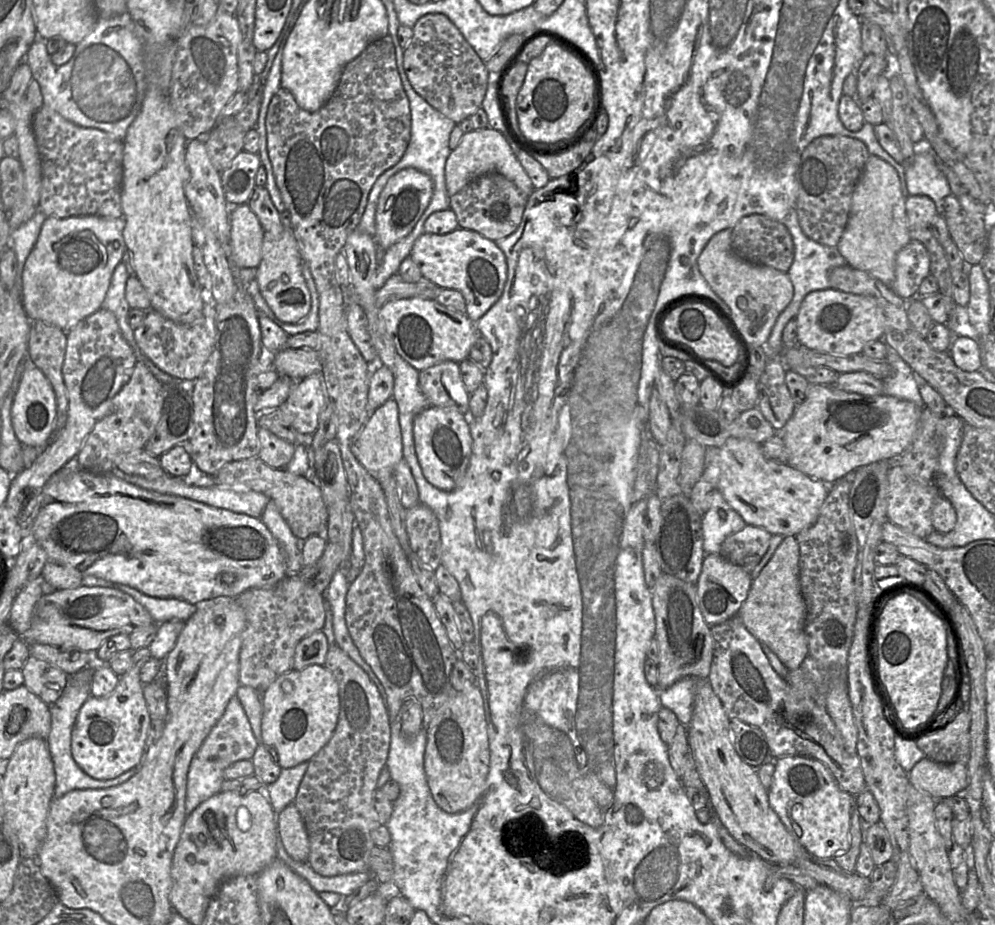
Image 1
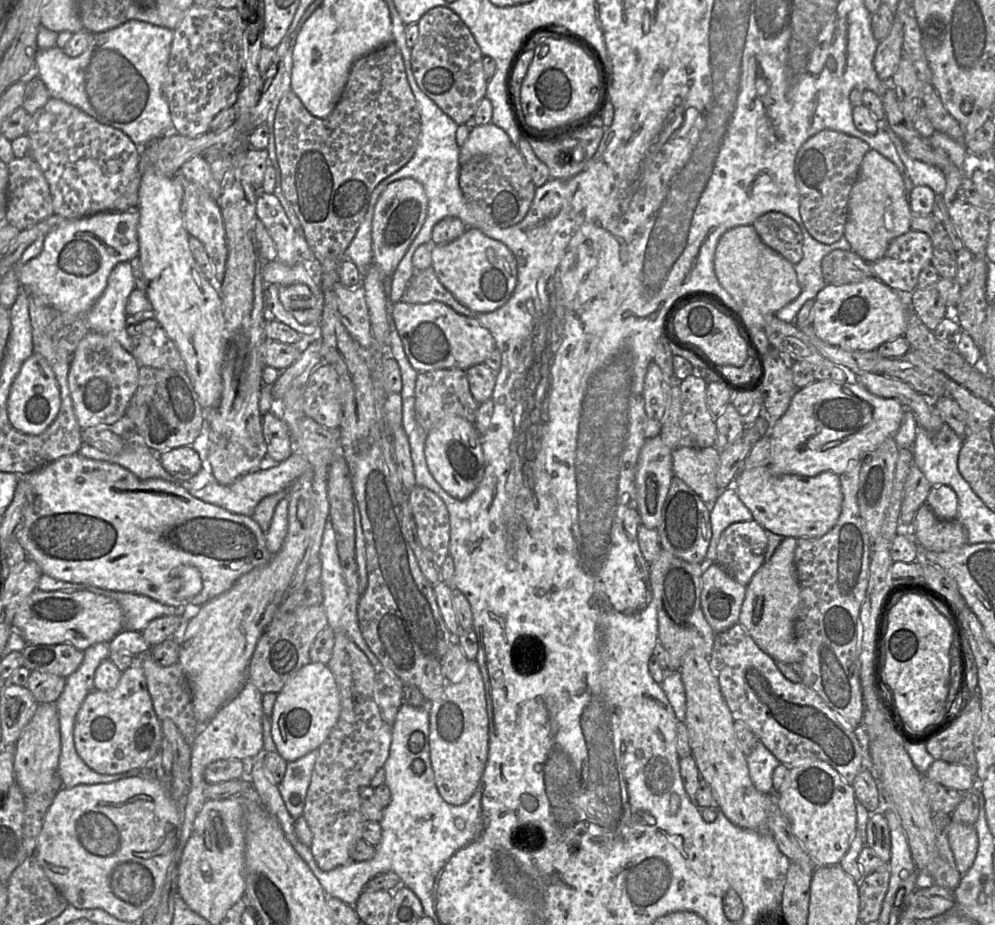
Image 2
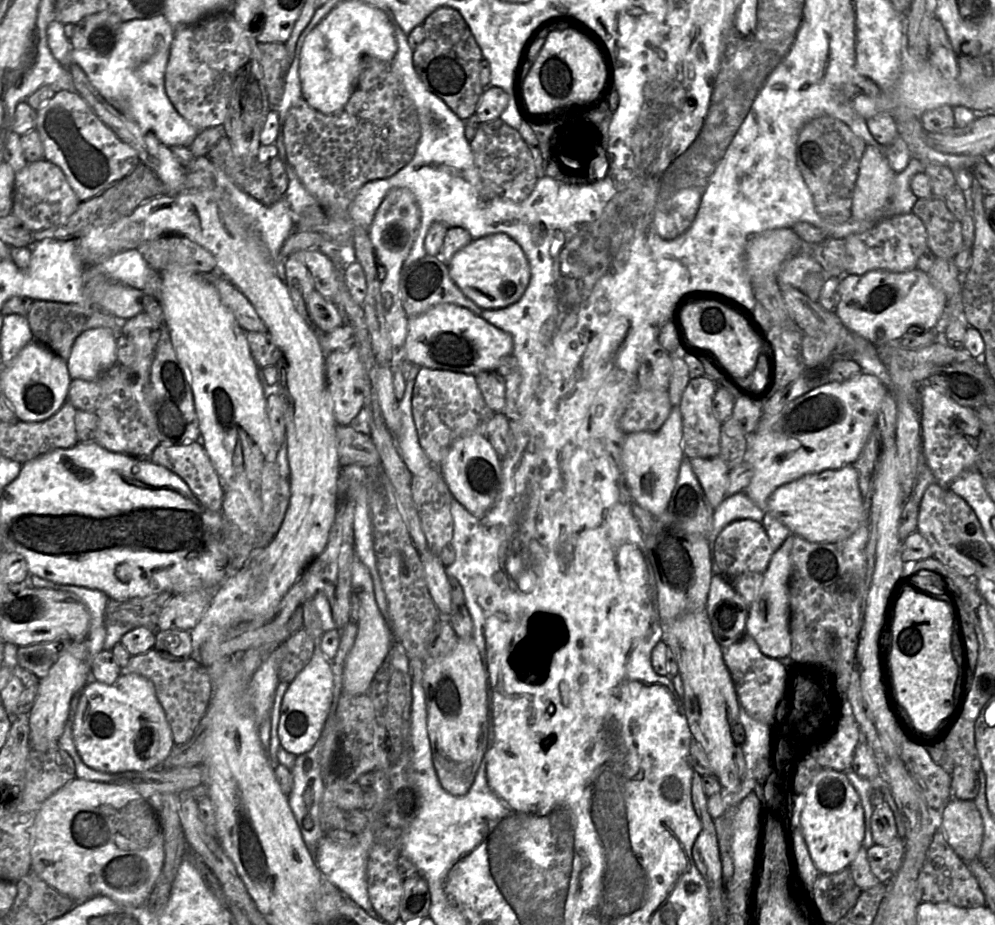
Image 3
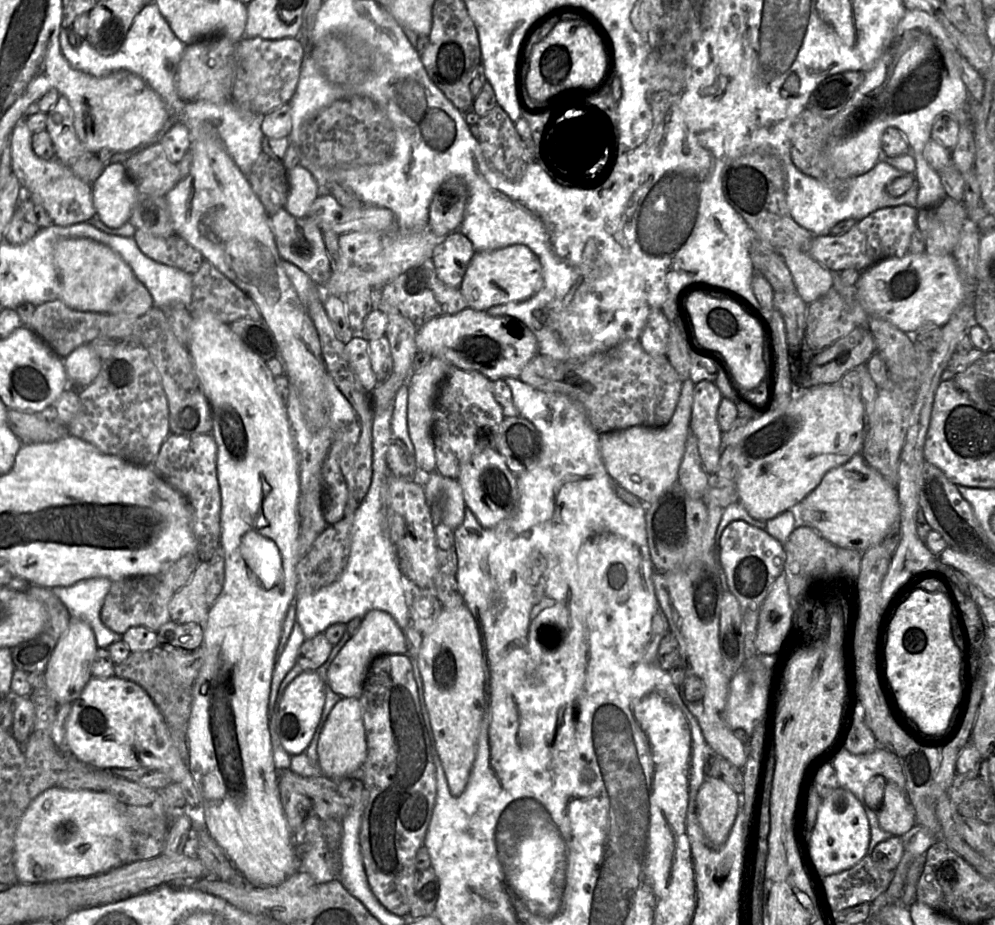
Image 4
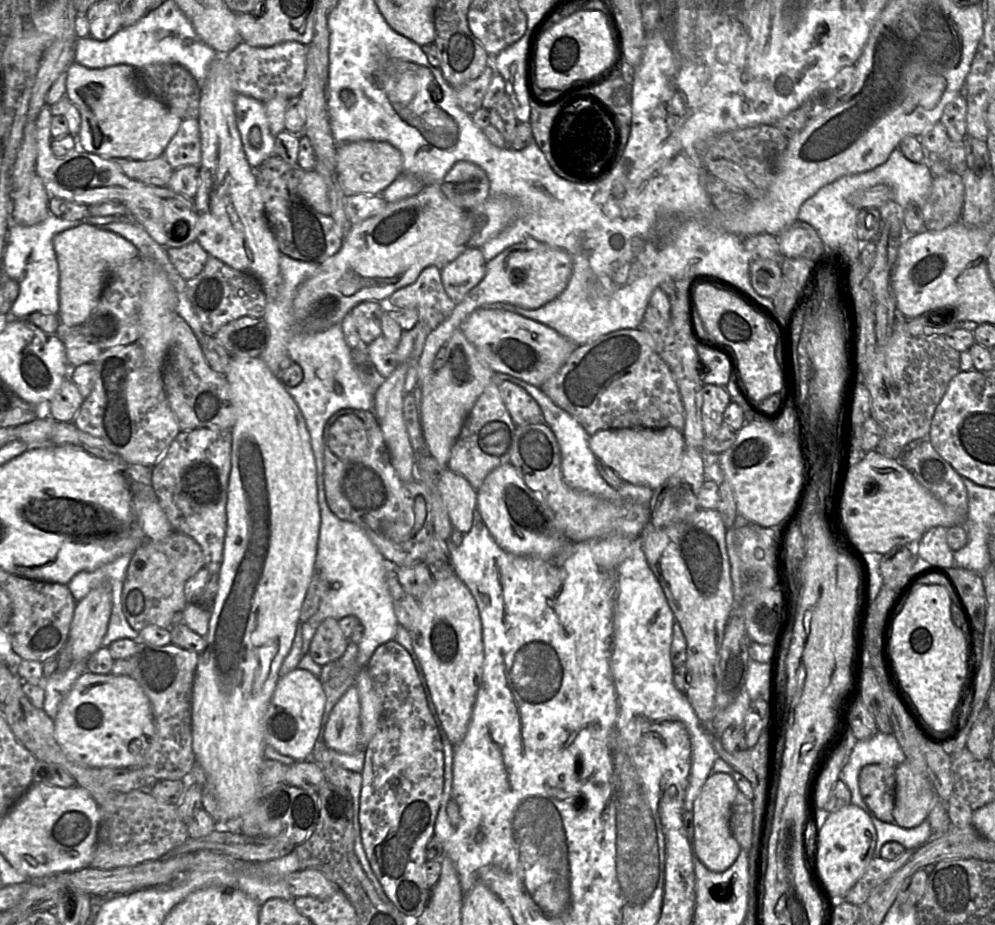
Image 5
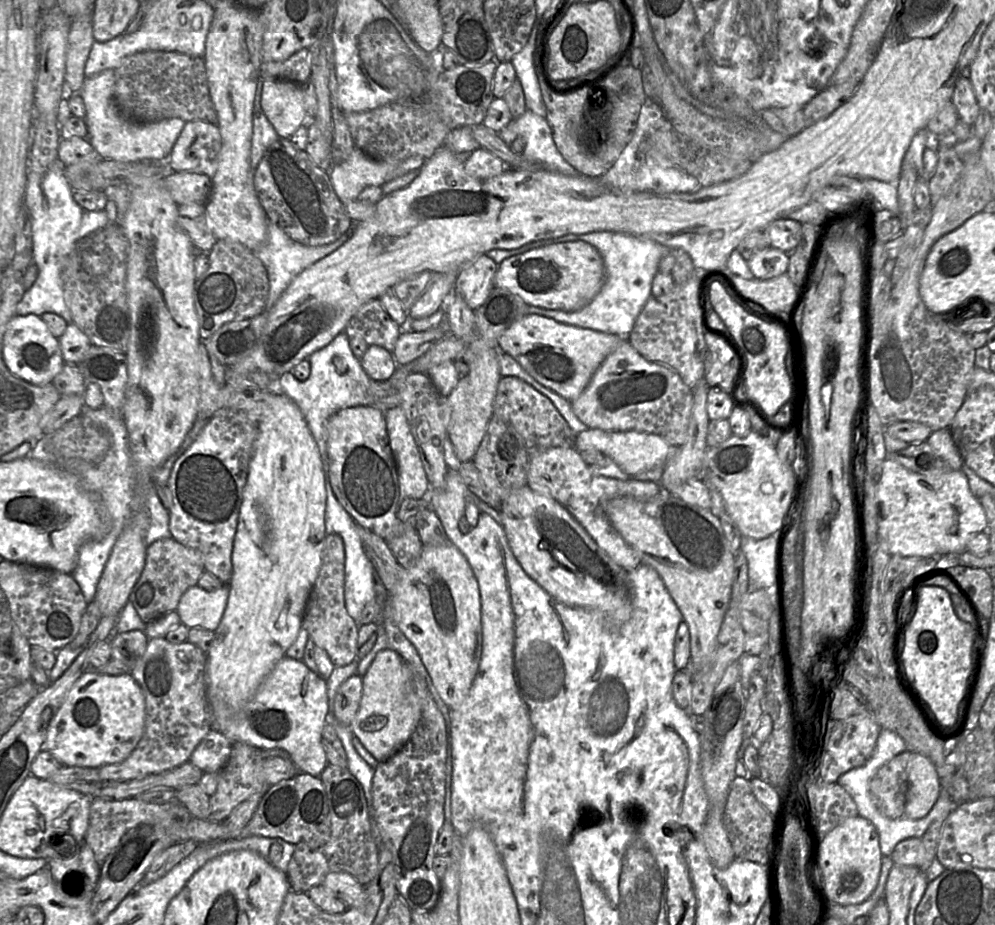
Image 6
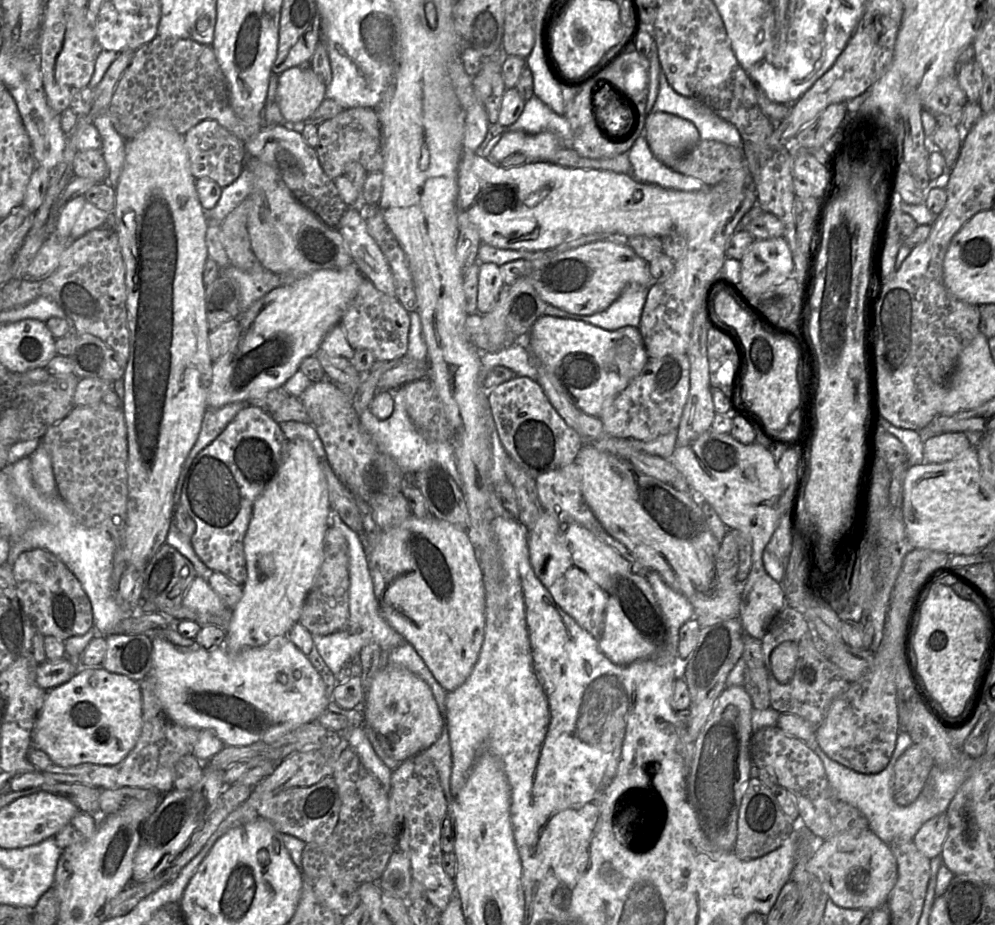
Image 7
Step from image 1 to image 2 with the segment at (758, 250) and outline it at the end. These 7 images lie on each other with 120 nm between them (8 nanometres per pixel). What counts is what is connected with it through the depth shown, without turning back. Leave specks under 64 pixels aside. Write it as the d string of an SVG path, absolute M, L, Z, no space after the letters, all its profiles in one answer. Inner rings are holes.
M769 212L759 217L752 226L765 245L793 265L798 264L803 255L803 235L793 219L782 213Z

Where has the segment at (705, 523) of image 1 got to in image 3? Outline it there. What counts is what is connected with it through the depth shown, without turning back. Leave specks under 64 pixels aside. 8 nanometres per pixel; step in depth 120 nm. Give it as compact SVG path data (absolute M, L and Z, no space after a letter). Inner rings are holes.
M746 491L727 495L713 512L713 529L709 535L709 551L714 574L718 574L715 557L715 543L725 526L739 519L751 519L762 523L765 509L757 506Z

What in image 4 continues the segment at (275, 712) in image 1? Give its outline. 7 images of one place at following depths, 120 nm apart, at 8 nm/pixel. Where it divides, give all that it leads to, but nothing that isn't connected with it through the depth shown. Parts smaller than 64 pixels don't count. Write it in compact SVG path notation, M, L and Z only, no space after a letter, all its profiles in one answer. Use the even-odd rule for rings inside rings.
M305 670L285 689L277 714L280 741L291 756L302 754L310 745L326 701L326 684L317 671Z

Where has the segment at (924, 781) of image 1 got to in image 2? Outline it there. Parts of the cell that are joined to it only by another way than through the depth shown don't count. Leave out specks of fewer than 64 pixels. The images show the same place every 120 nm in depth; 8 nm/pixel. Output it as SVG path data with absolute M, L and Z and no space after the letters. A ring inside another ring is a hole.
M935 760L925 775L951 789L968 792L974 785L974 775L963 765L951 764L942 760Z

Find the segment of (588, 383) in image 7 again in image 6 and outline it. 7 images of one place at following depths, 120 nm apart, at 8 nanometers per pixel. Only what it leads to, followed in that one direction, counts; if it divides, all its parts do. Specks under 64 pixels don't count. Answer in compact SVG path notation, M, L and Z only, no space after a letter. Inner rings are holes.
M529 314L498 338L497 349L512 356L533 378L568 401L576 399L604 359L628 337L609 334Z

